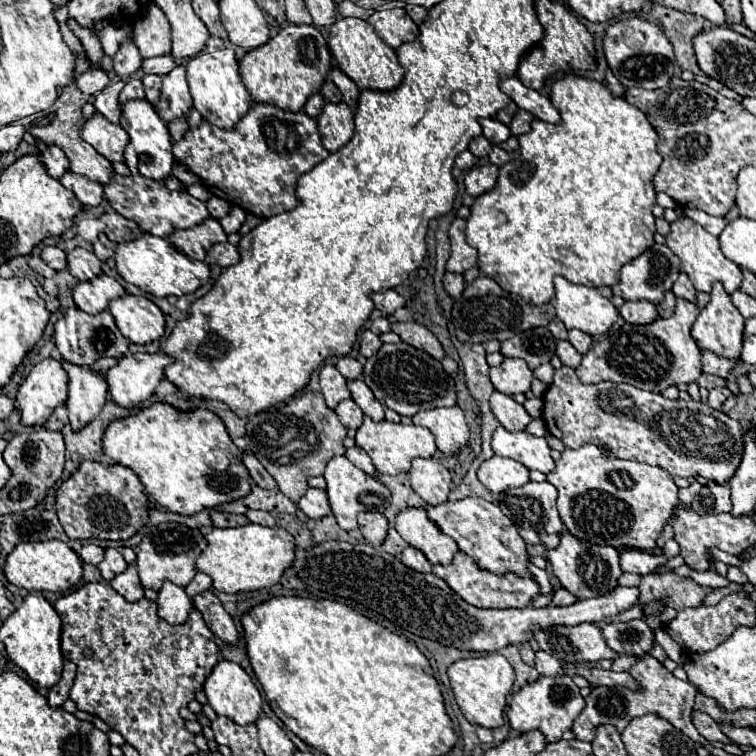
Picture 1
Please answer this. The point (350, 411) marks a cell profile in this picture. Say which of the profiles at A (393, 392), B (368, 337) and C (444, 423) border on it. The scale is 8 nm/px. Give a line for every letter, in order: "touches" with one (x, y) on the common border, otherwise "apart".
A: apart
B: apart
C: apart

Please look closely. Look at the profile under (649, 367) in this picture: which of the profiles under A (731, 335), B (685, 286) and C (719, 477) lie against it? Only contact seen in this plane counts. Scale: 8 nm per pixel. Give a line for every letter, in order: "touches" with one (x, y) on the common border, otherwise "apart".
A: touches (691, 334)
B: touches (686, 300)
C: touches (615, 382)

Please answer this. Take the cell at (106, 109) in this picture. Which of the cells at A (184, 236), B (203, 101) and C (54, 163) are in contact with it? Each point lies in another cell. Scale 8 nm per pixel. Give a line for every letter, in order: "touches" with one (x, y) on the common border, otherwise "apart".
A: apart
B: apart
C: apart

